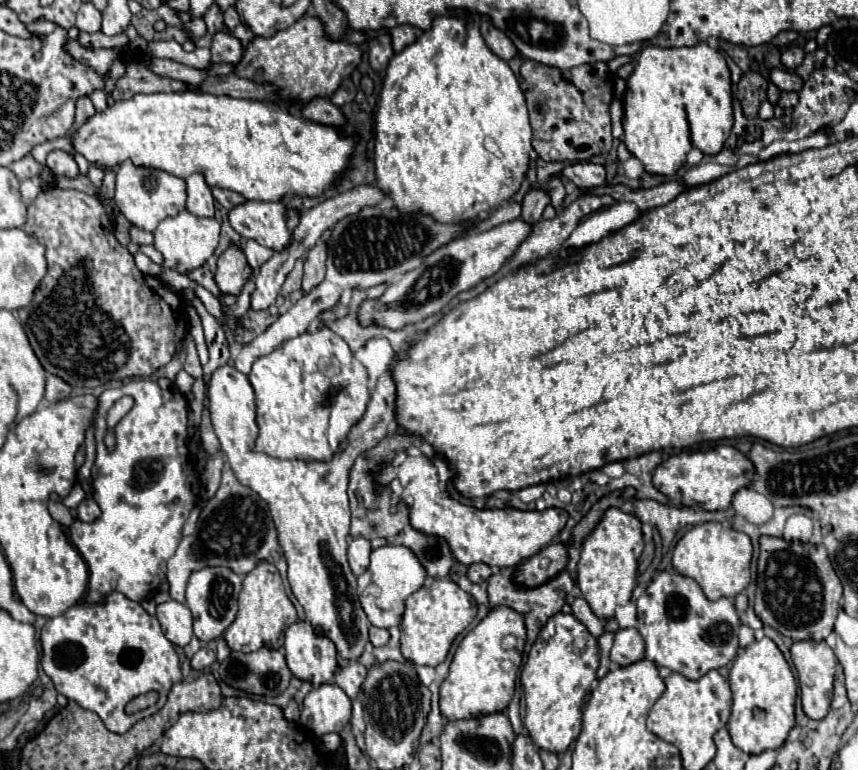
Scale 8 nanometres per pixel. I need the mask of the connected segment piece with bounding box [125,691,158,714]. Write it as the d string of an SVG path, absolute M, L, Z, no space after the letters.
M155 691L140 695L130 701L125 707L127 714L133 714L137 711L153 706L158 700L158 693Z

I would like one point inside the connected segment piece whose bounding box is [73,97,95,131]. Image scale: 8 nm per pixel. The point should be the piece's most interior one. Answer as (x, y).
(85, 109)

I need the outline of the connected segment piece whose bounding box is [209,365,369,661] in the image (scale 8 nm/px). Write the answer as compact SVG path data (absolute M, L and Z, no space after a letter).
M231 365L219 367L211 375L209 411L221 451L227 455L235 477L269 505L279 533L279 545L289 565L289 585L297 601L303 605L307 621L335 643L341 659L355 661L369 643L369 619L359 605L355 591L357 577L347 563L347 539L351 525L347 487L349 471L357 457L345 451L337 453L327 463L305 463L257 453L255 439L259 437L259 425L255 391L247 375L239 373Z

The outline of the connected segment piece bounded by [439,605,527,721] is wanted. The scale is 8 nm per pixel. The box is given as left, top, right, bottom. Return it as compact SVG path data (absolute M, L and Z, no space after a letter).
M497 605L489 611L489 615L475 629L471 629L471 633L463 637L463 641L459 643L453 655L449 675L441 683L439 705L447 721L477 717L485 713L497 713L509 705L513 691L515 691L515 679L517 679L517 671L509 671L509 673L501 671L501 661L511 659L511 653L501 647L503 637L509 633L521 639L527 633L525 617L511 607Z

